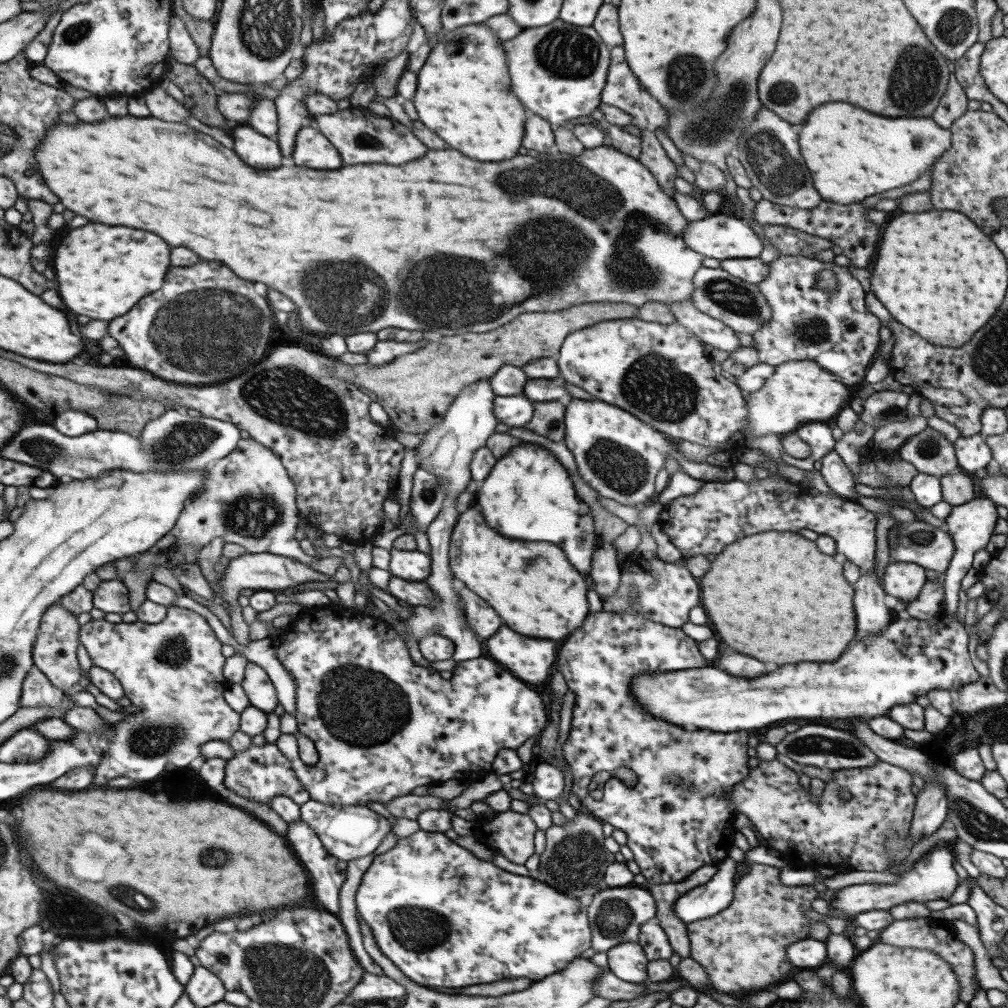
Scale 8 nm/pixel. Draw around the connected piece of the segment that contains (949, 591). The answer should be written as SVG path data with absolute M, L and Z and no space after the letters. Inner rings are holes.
M987 497L973 498L961 504L959 506L952 506L950 513L944 518L944 522L947 525L947 533L953 541L953 547L955 550L951 556L950 562L945 570L945 577L943 579L942 590L943 594L943 605L945 608L945 614L947 616L954 616L957 609L958 596L957 593L960 589L959 581L966 574L968 569L972 568L971 563L974 558L975 552L981 550L986 546L993 535L993 528L995 528L995 521L999 517L995 512L995 504L991 502Z

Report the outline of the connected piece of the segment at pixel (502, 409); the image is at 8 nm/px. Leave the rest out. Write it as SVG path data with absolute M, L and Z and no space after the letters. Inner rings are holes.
M522 394L517 396L495 396L492 413L498 422L508 428L523 427L531 418L533 400L525 398Z

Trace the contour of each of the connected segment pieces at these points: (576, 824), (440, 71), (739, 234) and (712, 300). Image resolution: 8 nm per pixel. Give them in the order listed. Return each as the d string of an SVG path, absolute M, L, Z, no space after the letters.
M582 810L573 818L566 819L563 824L551 824L544 830L545 846L539 854L538 878L545 884L552 886L557 892L571 898L587 900L601 889L601 880L608 864L611 864L613 853L604 847L604 836L601 831L602 822L593 815Z
M484 23L468 24L445 31L443 38L433 45L425 64L417 72L417 90L412 98L419 122L433 130L441 140L461 154L479 162L497 162L513 158L521 146L525 108L511 92L507 62L502 43Z
M722 211L709 214L700 220L689 221L681 235L684 243L691 250L719 261L730 258L755 258L762 250L761 239L753 233L747 223L737 215L730 216L723 214Z
M701 265L693 275L693 292L690 296L692 305L703 314L725 324L735 332L752 334L761 323L771 320L770 306L760 293L756 284L743 282L720 268L707 268Z

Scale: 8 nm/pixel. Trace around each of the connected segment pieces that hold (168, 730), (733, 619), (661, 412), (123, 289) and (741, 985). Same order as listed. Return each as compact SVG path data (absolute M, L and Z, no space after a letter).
M169 606L166 607L166 615L163 620L160 620L157 624L147 624L141 621L134 621L131 623L108 623L104 619L93 620L86 622L78 628L78 642L85 650L85 654L91 660L92 666L103 669L103 671L111 673L120 682L122 686L124 696L130 700L130 704L140 708L139 711L133 712L133 715L128 713L128 717L121 719L116 723L115 734L112 736L110 743L108 744L106 752L101 757L99 764L94 770L93 780L91 780L91 786L101 786L105 784L107 780L111 778L117 778L117 776L125 776L130 780L151 780L155 778L167 764L173 764L180 770L183 770L193 758L197 758L200 755L199 745L210 740L229 740L230 736L238 730L240 714L233 712L223 698L223 691L229 686L228 682L223 678L222 669L226 658L221 655L221 642L215 637L213 630L209 627L207 620L203 616L188 610L187 608Z
M759 532L727 544L727 548L715 556L709 572L699 580L699 586L701 606L717 636L733 650L761 662L831 662L837 660L855 634L855 614L851 606L853 588L841 576L841 564L793 532Z
M638 318L601 321L587 328L570 332L558 350L557 366L565 382L575 384L603 400L615 404L625 412L631 412L637 420L643 420L651 428L663 433L670 441L681 439L707 448L730 450L738 448L738 437L746 420L746 402L735 382L715 374L712 360L705 346L690 330L672 322L642 322Z
M85 224L71 230L55 248L53 270L61 302L75 314L93 320L123 316L139 298L155 292L169 266L169 246L143 230Z
M750 864L747 874L737 877L734 884L732 901L721 911L709 918L686 924L689 941L689 957L700 964L706 972L710 985L732 996L745 995L755 991L769 990L771 986L785 980L795 967L785 958L786 948L791 943L809 937L807 929L813 921L803 917L804 910L810 910L809 904L818 898L816 886L783 886L779 882L779 868L766 864Z

